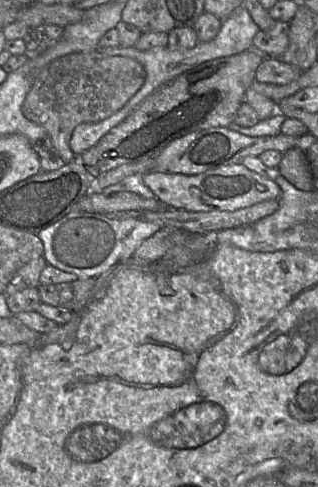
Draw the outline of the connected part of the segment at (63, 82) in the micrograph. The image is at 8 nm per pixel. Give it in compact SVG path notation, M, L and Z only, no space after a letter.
M99 49L61 56L28 73L28 94L22 106L27 119L42 126L65 163L75 157L69 141L76 126L97 123L121 110L141 88L146 71L137 60L107 55Z

